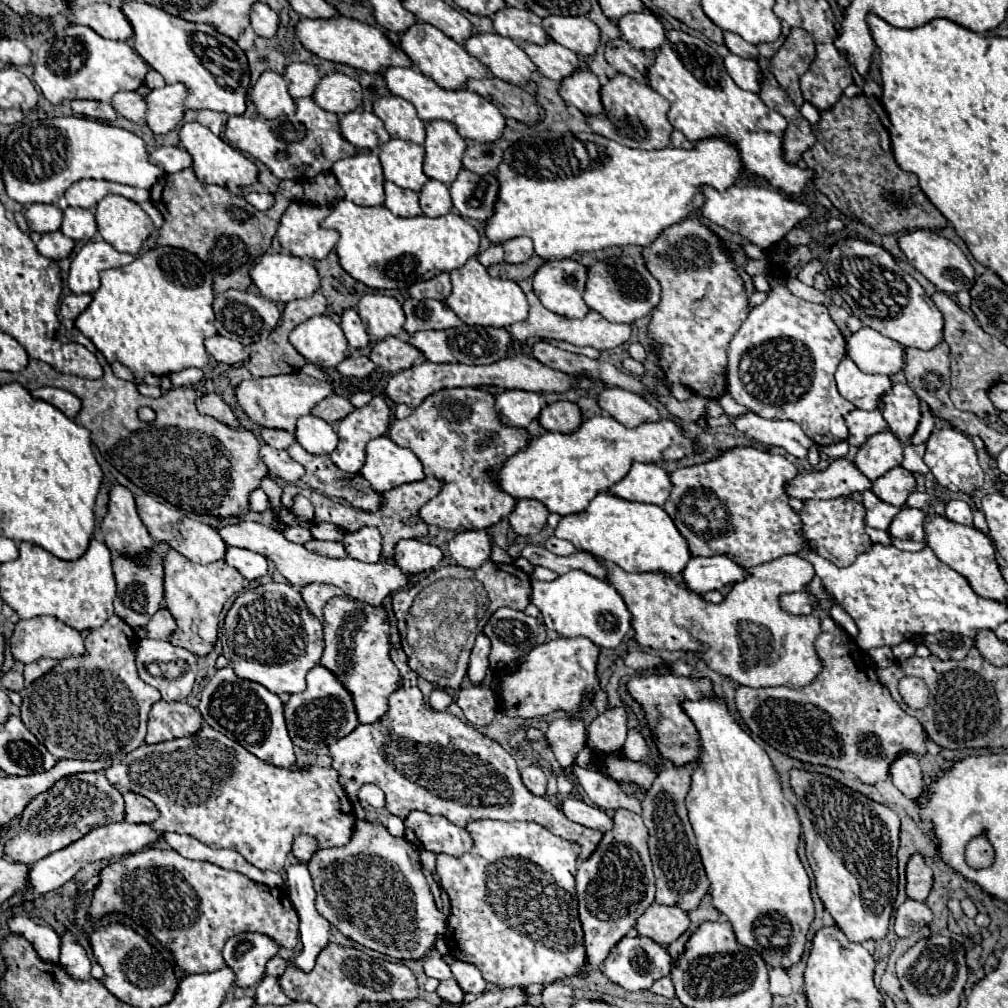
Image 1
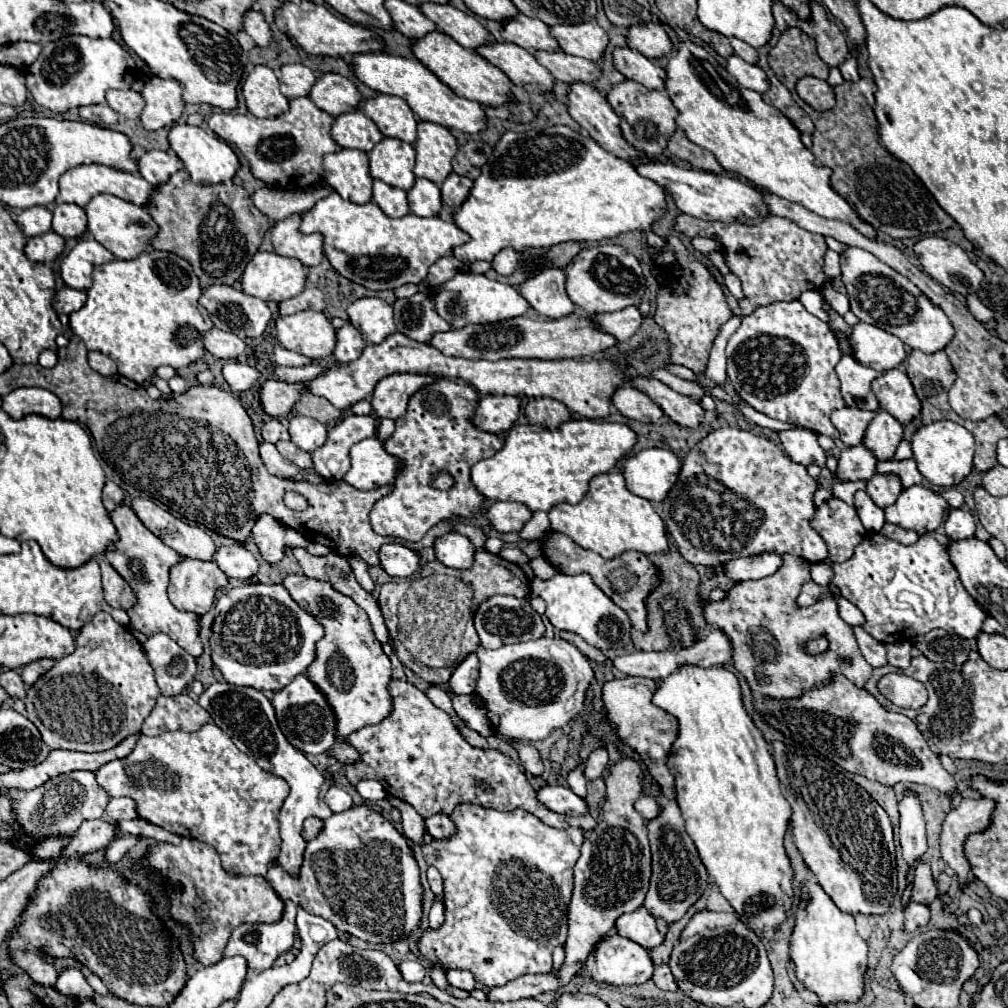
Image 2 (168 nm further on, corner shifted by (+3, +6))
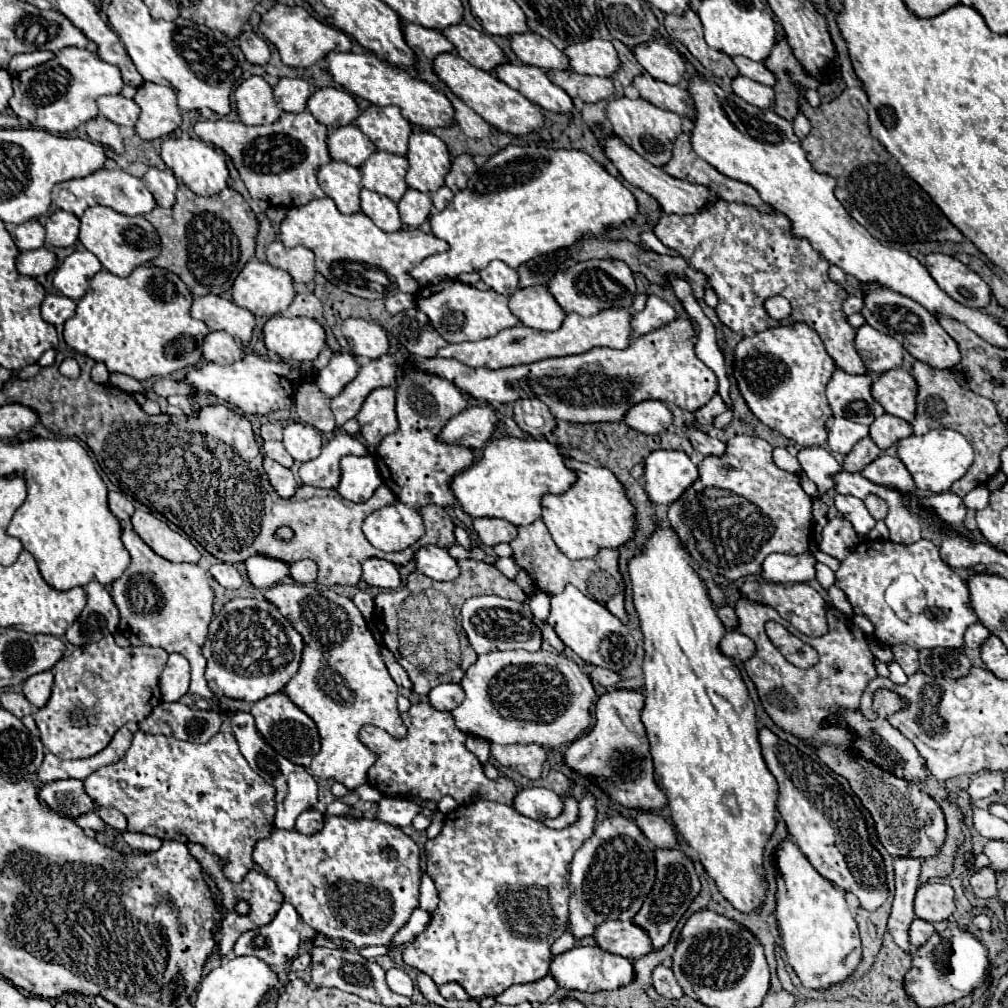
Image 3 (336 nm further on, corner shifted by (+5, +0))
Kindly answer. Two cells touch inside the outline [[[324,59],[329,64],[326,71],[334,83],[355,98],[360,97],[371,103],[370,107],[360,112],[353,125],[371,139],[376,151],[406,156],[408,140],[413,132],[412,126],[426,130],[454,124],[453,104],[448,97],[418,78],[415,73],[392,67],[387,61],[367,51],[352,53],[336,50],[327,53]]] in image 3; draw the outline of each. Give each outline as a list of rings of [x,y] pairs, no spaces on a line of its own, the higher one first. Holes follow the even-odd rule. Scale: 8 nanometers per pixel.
[[[336,50],[327,53],[324,59],[329,64],[326,71],[332,77],[332,81],[355,98],[366,99],[373,105],[396,105],[412,126],[418,126],[424,130],[449,127],[454,124],[453,104],[448,97],[440,90],[434,89],[425,80],[418,78],[415,73],[392,67],[387,61],[367,51],[352,53],[352,51]]]
[[[371,104],[360,112],[353,125],[371,139],[376,151],[406,156],[408,140],[413,132],[412,123],[403,117],[401,109],[396,105]]]

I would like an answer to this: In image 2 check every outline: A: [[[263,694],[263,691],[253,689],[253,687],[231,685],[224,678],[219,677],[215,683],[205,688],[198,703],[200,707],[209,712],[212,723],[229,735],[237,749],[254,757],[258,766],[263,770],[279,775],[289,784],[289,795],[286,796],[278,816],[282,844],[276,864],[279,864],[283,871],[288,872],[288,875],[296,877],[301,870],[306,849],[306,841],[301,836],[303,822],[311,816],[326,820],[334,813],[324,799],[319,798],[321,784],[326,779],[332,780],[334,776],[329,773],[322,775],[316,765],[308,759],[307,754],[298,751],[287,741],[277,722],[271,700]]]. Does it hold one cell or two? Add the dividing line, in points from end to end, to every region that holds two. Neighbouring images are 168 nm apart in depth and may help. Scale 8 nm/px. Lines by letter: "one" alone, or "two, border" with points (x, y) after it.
A: one

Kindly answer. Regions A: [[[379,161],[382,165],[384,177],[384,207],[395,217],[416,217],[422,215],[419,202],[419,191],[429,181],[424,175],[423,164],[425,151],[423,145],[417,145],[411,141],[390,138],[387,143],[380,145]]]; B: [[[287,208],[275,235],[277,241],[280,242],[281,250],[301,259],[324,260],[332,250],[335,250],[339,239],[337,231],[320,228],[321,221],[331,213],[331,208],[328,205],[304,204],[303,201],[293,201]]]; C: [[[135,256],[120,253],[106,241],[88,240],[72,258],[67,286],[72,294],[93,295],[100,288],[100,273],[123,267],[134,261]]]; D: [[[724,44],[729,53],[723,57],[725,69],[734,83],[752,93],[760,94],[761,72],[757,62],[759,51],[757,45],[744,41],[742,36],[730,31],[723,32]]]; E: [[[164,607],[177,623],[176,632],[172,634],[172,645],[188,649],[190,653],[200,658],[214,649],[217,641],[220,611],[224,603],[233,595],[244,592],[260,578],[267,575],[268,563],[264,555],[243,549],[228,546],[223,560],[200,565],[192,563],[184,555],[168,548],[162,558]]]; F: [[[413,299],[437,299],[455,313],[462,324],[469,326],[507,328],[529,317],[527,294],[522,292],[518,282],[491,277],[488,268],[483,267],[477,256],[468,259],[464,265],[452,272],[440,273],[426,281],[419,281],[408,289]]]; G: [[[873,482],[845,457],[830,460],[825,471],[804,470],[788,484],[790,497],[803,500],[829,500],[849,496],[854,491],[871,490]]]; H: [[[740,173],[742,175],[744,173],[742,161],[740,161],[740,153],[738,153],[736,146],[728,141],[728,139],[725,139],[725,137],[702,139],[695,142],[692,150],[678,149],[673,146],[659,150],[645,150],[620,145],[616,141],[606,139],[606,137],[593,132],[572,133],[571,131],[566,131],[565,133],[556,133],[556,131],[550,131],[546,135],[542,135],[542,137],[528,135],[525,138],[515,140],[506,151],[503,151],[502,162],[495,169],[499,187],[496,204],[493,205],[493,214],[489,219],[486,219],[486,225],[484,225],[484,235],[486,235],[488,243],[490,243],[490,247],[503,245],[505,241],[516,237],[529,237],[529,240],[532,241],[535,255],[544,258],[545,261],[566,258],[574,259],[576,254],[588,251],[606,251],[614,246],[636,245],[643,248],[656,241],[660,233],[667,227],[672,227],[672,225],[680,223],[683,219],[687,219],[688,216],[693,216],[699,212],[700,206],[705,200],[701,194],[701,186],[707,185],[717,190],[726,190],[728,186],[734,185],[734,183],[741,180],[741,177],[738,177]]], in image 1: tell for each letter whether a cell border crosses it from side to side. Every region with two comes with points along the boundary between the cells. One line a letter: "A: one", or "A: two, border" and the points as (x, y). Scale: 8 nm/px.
A: two, border (385, 181), (390, 180), (397, 186), (418, 192)
B: one
C: one
D: two, border (729, 53), (732, 52), (737, 56), (754, 58), (756, 60)
E: two, border (224, 559), (226, 563), (252, 584)
F: two, border (450, 272), (451, 288), (444, 301)
G: one
H: one

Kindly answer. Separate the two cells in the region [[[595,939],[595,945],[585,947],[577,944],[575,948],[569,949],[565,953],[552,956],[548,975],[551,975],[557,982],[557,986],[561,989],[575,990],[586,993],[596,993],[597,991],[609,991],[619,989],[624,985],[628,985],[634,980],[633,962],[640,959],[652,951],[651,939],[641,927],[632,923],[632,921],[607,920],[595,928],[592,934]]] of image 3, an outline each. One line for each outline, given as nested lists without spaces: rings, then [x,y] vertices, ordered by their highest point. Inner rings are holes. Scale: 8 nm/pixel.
[[[607,920],[592,934],[595,945],[611,953],[637,961],[652,951],[651,939],[632,921]]]
[[[577,944],[565,953],[552,956],[549,973],[561,989],[586,993],[619,989],[634,980],[633,962],[620,955],[612,955],[597,945],[585,947]]]

